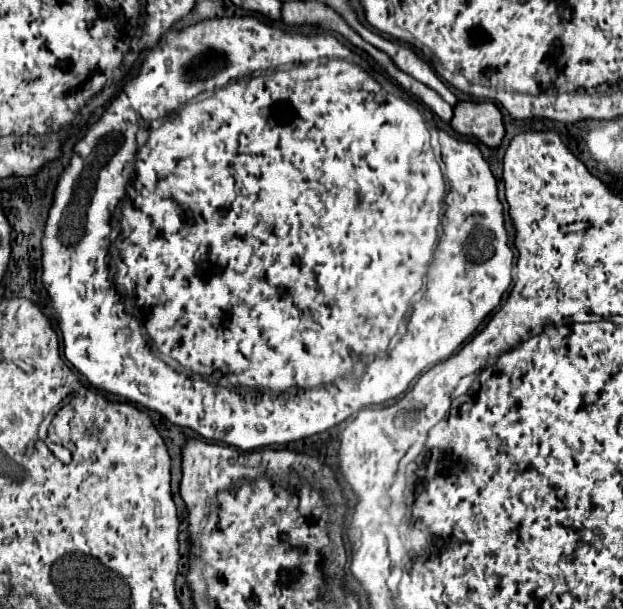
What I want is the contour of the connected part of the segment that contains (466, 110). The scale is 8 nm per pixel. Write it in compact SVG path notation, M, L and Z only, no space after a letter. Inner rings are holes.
M459 101L453 109L451 127L461 135L473 135L489 147L497 147L505 135L501 111L491 101Z

